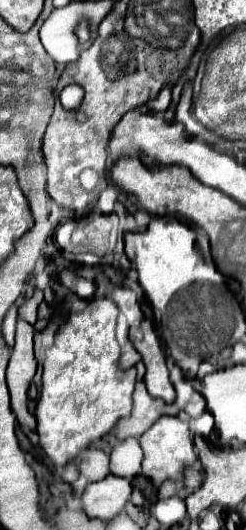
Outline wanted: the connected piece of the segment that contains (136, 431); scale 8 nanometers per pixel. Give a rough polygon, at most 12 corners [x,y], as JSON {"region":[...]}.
{"region":[[142,381],[132,395],[132,413],[116,425],[118,439],[140,437],[168,405],[152,399]]}

